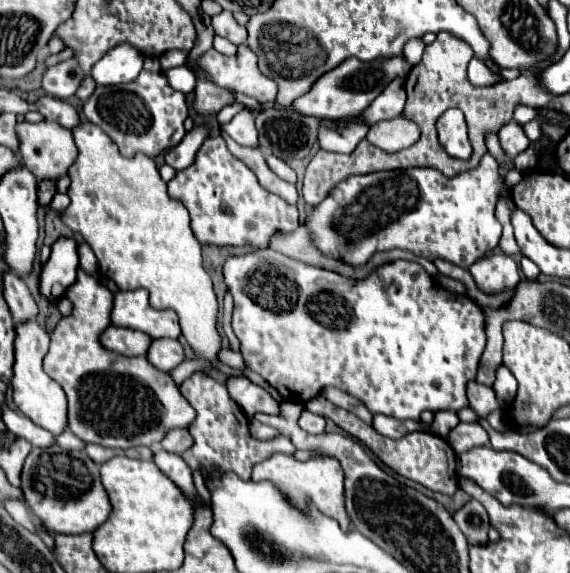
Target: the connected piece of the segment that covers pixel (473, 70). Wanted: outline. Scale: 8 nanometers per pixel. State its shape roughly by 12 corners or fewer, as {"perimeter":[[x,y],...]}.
{"perimeter":[[474,57],[468,63],[468,79],[476,87],[490,87],[502,75]]}

